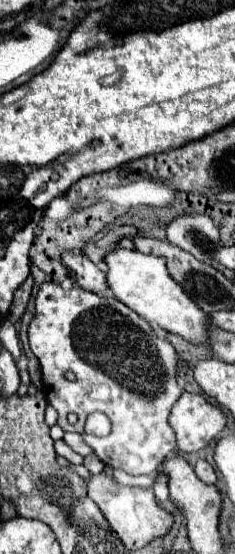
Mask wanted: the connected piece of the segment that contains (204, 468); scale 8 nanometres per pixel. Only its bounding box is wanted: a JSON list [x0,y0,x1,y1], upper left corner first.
[195,459,217,485]

